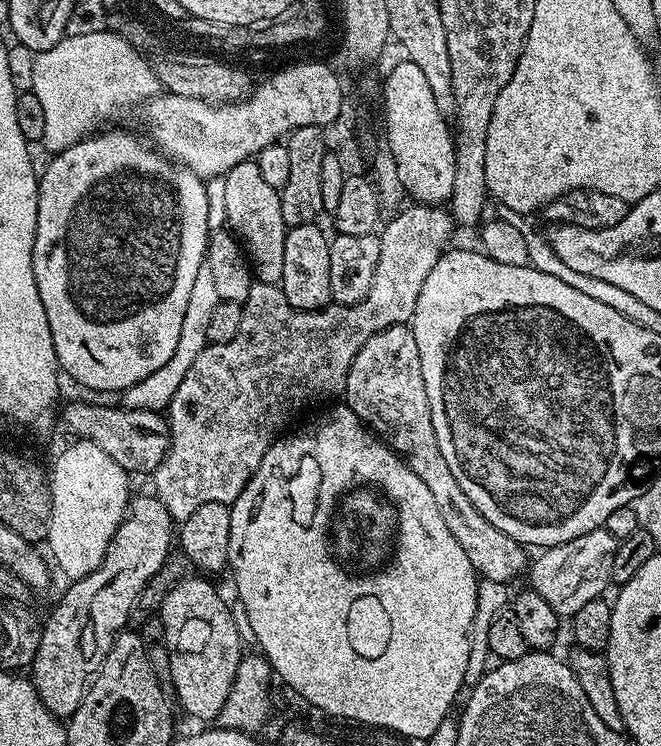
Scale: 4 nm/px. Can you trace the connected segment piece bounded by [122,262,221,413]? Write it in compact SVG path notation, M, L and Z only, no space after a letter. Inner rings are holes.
M206 262L196 270L194 287L188 291L186 314L182 318L182 330L178 333L178 347L175 348L174 354L170 354L170 359L159 370L154 370L154 374L142 378L142 382L134 382L134 386L130 386L122 393L123 407L148 408L152 412L159 413L163 413L167 409L168 403L172 401L175 392L178 391L178 385L182 383L182 378L186 378L190 366L194 366L194 358L198 358L198 354L202 354L202 350L209 345L206 330L210 317L220 302L218 289L215 288L210 274L210 266Z

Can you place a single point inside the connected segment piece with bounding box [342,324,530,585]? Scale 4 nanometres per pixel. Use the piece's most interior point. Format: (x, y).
(384, 387)

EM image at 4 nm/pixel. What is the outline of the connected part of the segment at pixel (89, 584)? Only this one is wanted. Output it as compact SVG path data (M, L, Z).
M154 494L133 495L128 501L128 513L117 523L114 538L106 546L100 568L67 585L69 588L40 629L30 679L38 698L53 716L70 718L76 713L92 677L110 654L116 637L125 631L124 623L133 619L136 600L173 548L174 521L166 506Z

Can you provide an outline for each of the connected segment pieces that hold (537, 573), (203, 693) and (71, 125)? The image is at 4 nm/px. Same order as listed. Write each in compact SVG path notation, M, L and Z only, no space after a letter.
M604 527L590 530L590 534L582 534L582 538L574 538L570 542L562 542L553 548L545 548L540 556L531 561L531 591L537 592L554 606L561 618L571 618L586 602L605 595L608 584L613 583L614 554L616 539Z
M192 574L178 582L178 586L161 600L158 615L164 627L163 645L168 649L170 662L167 679L181 706L196 720L215 721L230 694L230 686L234 686L242 641L234 626L229 601L224 601L219 590L208 580L211 579Z
M115 30L100 33L78 34L59 40L50 50L36 53L34 62L33 94L42 106L42 119L46 121L46 130L42 147L48 154L55 154L74 146L85 136L91 136L97 131L96 126L102 120L119 114L123 108L143 105L161 91L160 80L156 77L156 69L150 63L149 57L130 46L127 36L121 36Z

